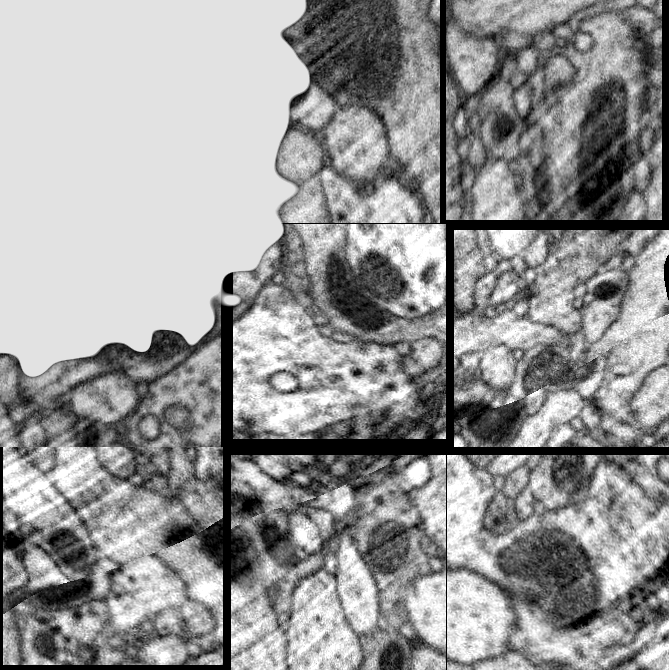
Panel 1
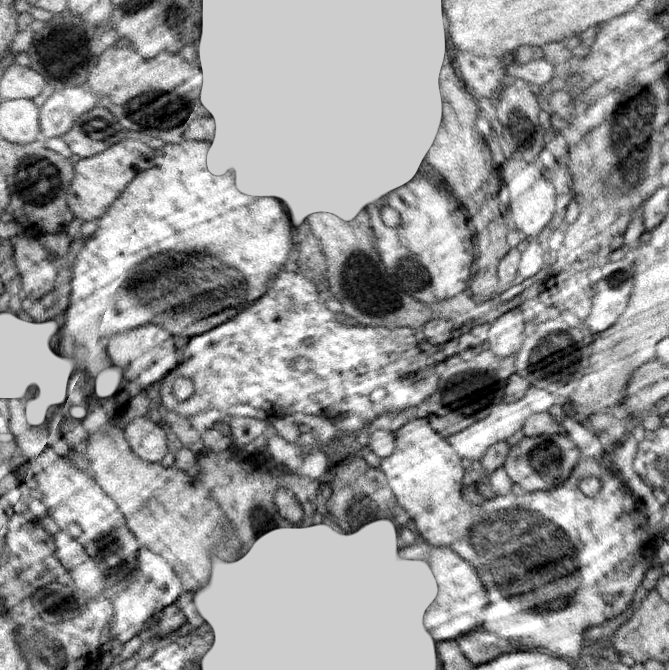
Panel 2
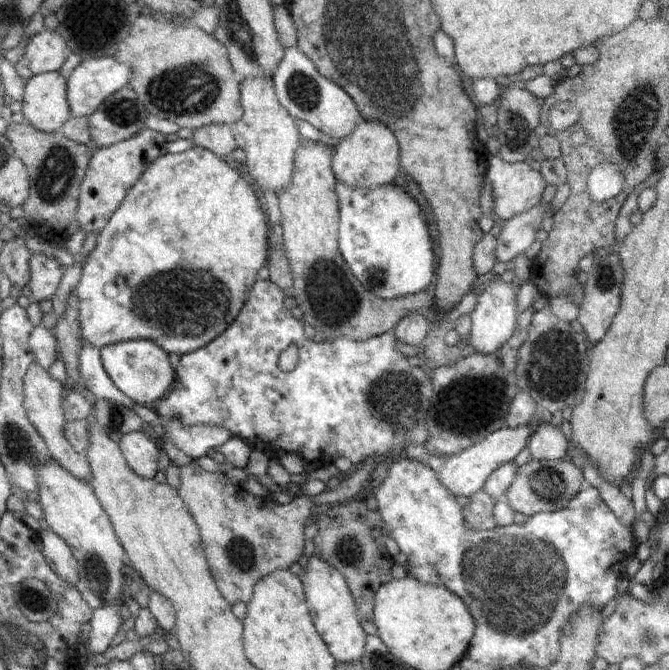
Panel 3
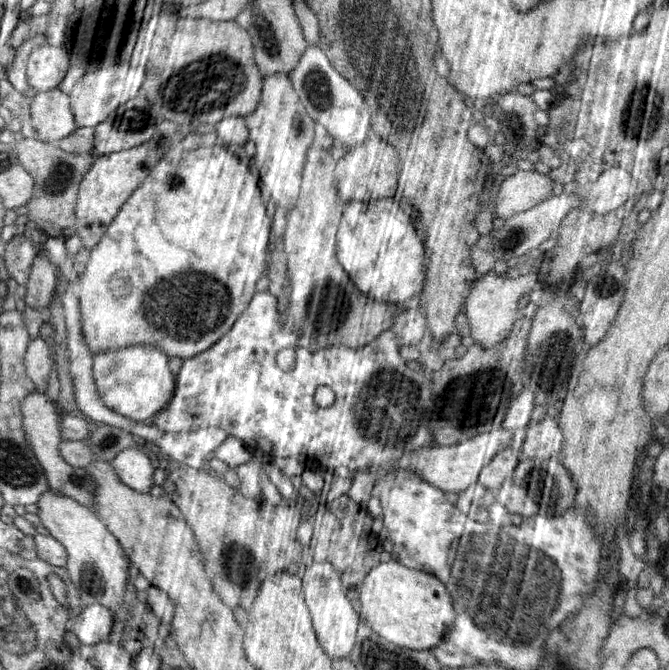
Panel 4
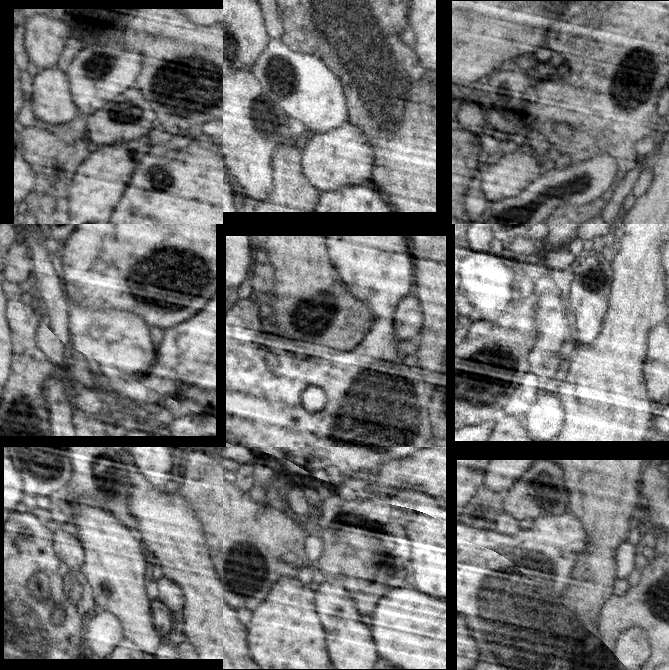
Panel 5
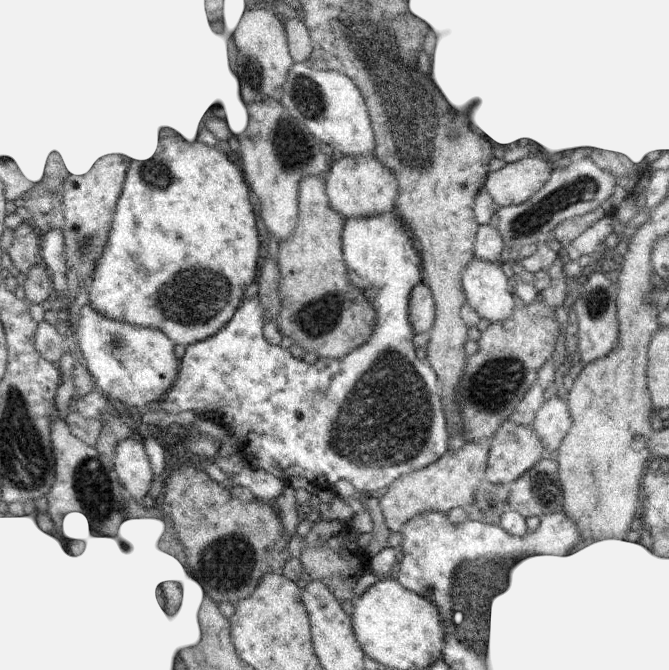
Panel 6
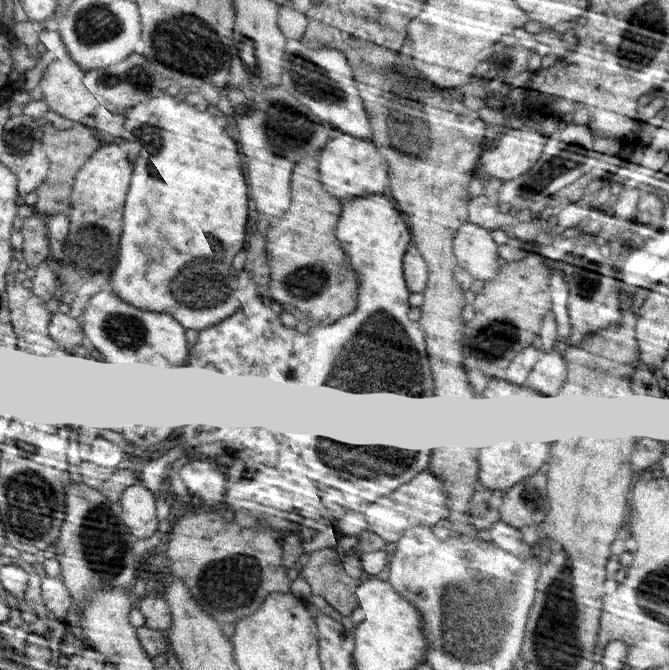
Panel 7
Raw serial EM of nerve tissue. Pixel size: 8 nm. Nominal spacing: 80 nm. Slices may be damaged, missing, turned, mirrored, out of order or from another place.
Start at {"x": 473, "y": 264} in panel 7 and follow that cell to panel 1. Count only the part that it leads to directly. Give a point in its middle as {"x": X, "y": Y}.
{"x": 499, "y": 368}

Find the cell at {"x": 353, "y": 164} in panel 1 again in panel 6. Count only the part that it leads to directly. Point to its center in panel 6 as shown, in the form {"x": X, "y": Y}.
{"x": 358, "y": 186}

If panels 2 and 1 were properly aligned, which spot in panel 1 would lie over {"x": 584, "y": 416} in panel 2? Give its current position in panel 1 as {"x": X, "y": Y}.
{"x": 605, "y": 417}

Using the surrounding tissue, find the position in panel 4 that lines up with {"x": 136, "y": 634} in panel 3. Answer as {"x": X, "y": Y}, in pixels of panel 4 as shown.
{"x": 136, "y": 628}

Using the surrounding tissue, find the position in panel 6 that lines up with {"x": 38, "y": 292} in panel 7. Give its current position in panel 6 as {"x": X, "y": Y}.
{"x": 29, "y": 298}

